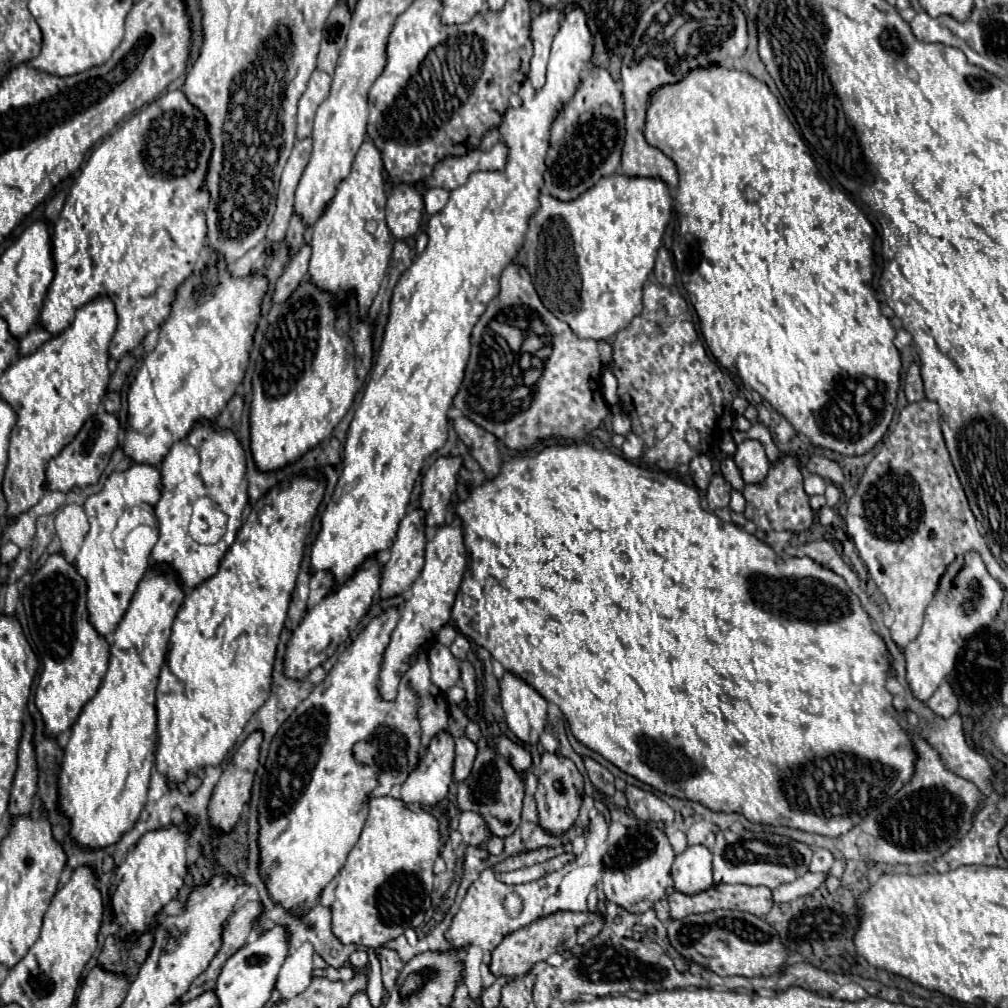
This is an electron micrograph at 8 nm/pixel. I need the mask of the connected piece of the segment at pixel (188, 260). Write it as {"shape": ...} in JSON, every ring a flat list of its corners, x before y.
{"shape":[[181,89,167,91,145,109,137,111,95,147,53,225,55,279,47,291,39,317,49,333,57,335,67,329,81,305,99,295,109,295,119,317,109,351,111,357,119,359,123,353,135,349,159,321,169,317,175,289,191,275,199,251,205,245,205,209,209,207,209,193,203,185,211,151,213,141,205,115,195,105,189,105]]}

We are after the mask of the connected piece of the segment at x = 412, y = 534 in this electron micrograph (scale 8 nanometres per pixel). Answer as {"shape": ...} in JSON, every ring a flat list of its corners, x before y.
{"shape":[[411,509,399,525,397,537,391,545,391,557,381,573,379,593,383,599,409,591,421,573,425,543,425,513,423,509]]}

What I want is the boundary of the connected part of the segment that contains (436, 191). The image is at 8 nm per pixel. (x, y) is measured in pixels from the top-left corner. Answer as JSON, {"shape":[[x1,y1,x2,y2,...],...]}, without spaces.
{"shape":[[433,187,429,189,425,195,423,195,423,201,425,201,425,211,429,215,441,211,445,207,445,201,449,199,449,191,447,189,439,189,439,187]]}

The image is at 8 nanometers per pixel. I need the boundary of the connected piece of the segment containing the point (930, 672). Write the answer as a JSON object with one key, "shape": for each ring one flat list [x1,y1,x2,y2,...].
{"shape":[[969,551,947,567,933,601,925,611,925,621,921,633,905,647,907,657,907,681,917,699,927,701,939,683,955,667,959,649,963,647,967,635,979,627,987,627,997,617,997,611,1003,601,1003,587,993,579,977,551]]}

